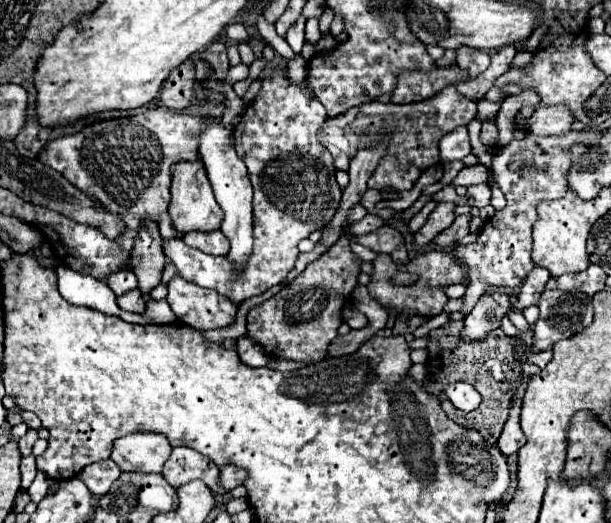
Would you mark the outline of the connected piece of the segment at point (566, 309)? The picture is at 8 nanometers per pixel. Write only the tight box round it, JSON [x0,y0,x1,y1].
[532,290,592,354]

